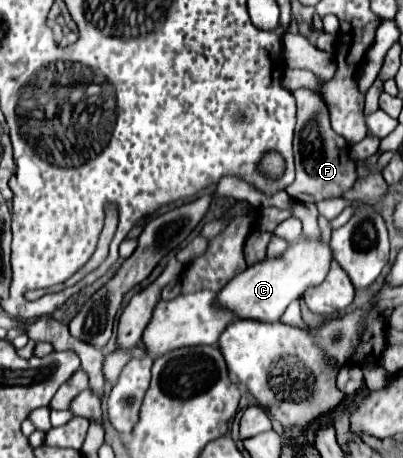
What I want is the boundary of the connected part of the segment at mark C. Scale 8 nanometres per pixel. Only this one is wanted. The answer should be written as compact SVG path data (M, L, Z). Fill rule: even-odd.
M300 238L288 246L284 256L280 258L266 258L258 262L238 276L234 276L218 294L216 294L216 308L232 312L238 320L258 320L258 322L278 322L286 310L286 306L304 294L308 286L320 284L330 268L332 248L318 242Z

